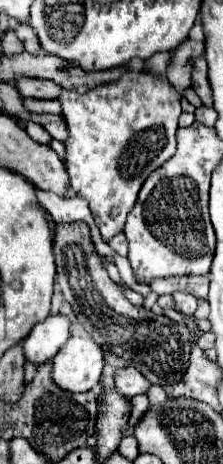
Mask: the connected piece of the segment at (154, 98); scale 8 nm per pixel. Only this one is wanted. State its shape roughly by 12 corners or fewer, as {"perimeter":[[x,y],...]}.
{"perimeter":[[128,75],[60,95],[66,163],[104,241],[176,151],[180,93]]}

